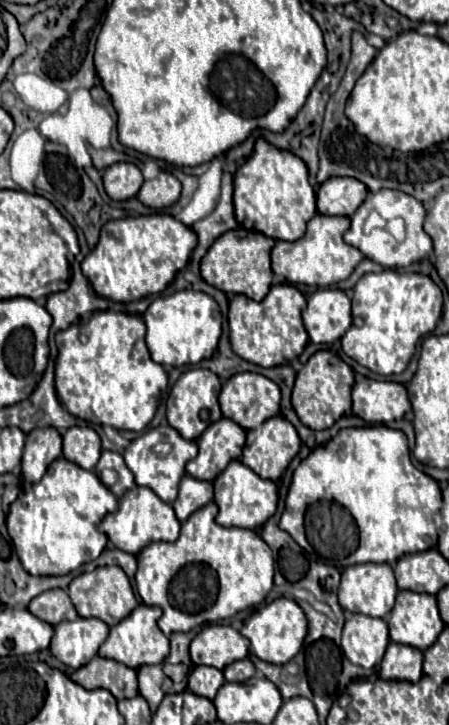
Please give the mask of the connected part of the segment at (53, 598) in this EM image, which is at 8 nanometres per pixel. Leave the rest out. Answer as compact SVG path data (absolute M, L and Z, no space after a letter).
M51 589L51 591L45 591L45 593L37 595L29 603L29 611L35 617L39 617L39 619L43 619L51 625L57 625L63 619L71 619L73 603L63 589Z

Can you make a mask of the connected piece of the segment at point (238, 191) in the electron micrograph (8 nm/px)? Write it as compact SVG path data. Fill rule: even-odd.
M265 137L255 141L251 157L241 163L233 175L233 205L241 227L283 241L301 239L307 221L317 213L315 191L309 185L305 161L287 149L275 147Z

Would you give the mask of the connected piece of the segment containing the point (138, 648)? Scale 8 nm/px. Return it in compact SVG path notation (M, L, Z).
M139 605L129 617L119 621L117 625L111 627L109 637L105 643L99 647L99 655L107 659L115 659L131 669L137 669L141 665L157 665L163 663L165 657L169 655L169 637L157 627L157 619L161 617L159 607L149 607L149 605Z

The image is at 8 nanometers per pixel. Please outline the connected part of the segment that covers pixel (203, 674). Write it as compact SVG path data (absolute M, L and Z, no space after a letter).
M197 665L193 667L191 675L189 675L189 689L201 697L209 697L215 699L219 687L225 683L223 671L215 669L215 667L207 667L207 665Z

